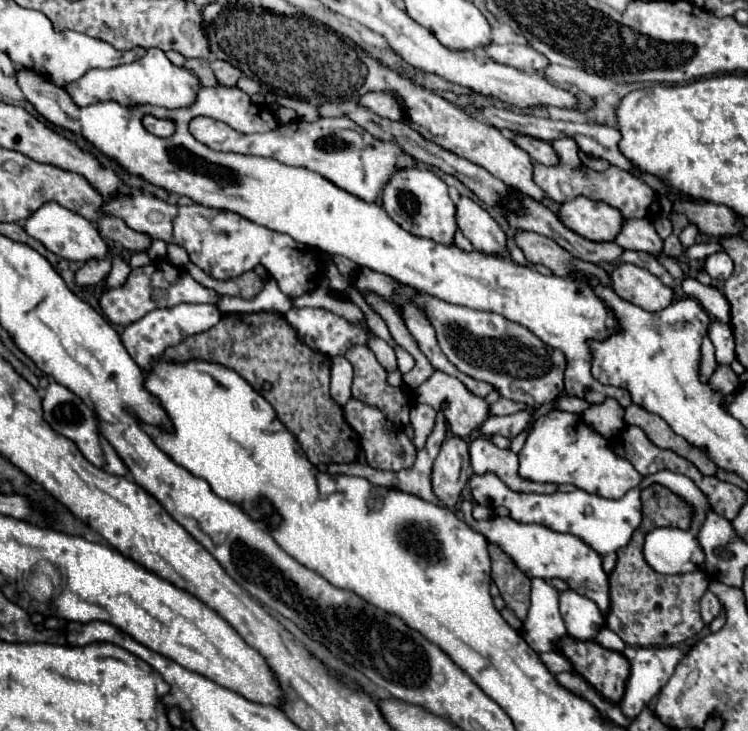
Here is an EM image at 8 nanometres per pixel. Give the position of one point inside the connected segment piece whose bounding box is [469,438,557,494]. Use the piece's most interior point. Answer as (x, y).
(485, 457)

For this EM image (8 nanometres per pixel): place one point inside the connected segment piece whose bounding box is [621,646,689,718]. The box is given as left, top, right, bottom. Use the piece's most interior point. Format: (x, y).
(650, 667)

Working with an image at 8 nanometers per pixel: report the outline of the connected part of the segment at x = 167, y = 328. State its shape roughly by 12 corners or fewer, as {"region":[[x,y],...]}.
{"region":[[213,304],[157,308],[129,324],[121,340],[141,370],[185,334],[209,330]]}

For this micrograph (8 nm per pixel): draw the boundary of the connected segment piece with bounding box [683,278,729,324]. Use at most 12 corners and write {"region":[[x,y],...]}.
{"region":[[695,278],[683,280],[683,292],[695,298],[723,324],[729,302],[717,288]]}

